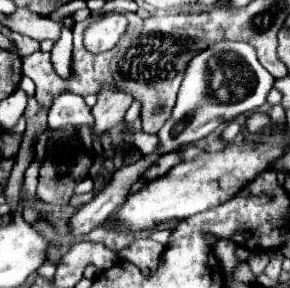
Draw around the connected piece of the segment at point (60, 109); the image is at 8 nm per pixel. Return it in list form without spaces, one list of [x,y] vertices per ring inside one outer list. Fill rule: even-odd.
[[[63,91],[59,97],[55,97],[53,107],[49,109],[49,127],[57,129],[63,125],[75,125],[75,127],[92,127],[94,123],[91,109],[83,101],[81,95]]]

